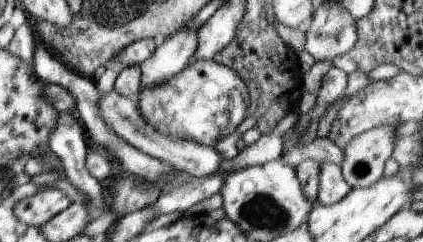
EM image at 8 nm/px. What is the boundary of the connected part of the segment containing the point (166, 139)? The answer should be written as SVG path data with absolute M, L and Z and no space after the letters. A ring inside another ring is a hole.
M116 87L108 94L100 92L97 107L103 123L117 137L120 137L130 146L141 150L144 154L168 163L179 171L184 171L191 178L212 176L212 174L216 174L220 170L224 162L223 156L214 147L207 147L186 139L177 139L168 135L161 135L158 131L155 131L149 124L146 124L142 120L136 106L135 97L122 96Z

